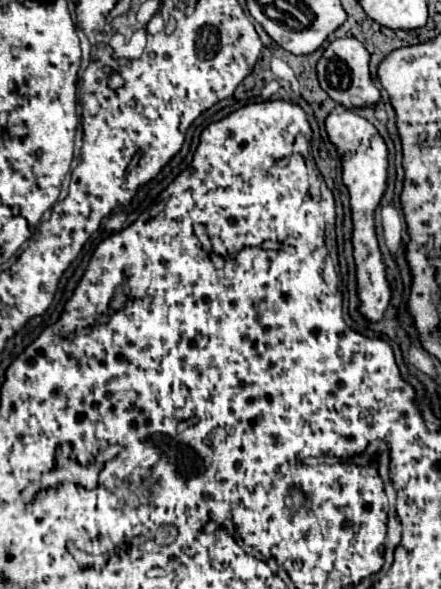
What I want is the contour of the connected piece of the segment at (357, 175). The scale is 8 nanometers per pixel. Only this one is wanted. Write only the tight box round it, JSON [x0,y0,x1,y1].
[326,109,392,321]

